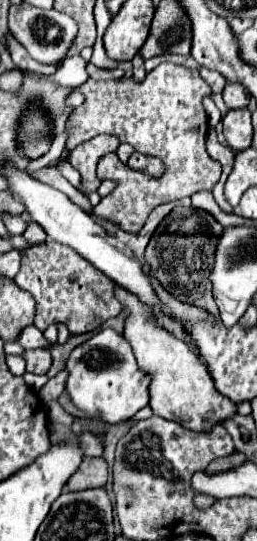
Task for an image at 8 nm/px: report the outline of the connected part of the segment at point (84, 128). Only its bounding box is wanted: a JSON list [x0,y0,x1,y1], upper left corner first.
[66,62,222,232]

